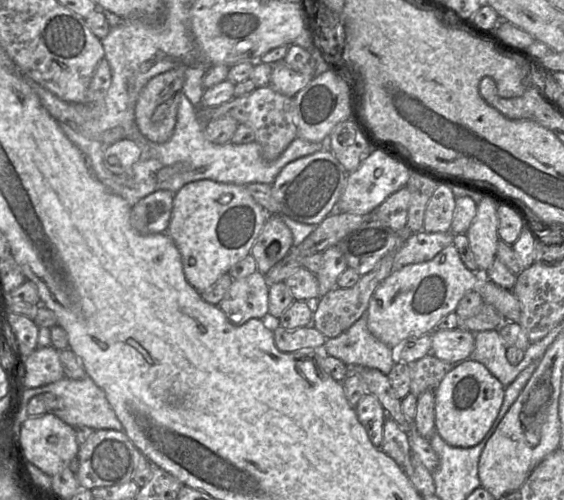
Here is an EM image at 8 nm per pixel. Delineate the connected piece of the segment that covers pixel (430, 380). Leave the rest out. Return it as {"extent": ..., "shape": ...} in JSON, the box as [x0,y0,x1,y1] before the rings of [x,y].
{"extent":[407,352,456,398],"shape":[[[431,352],[407,364],[410,371],[409,392],[417,398],[426,390],[436,390],[444,376],[456,365],[437,358]]]}

